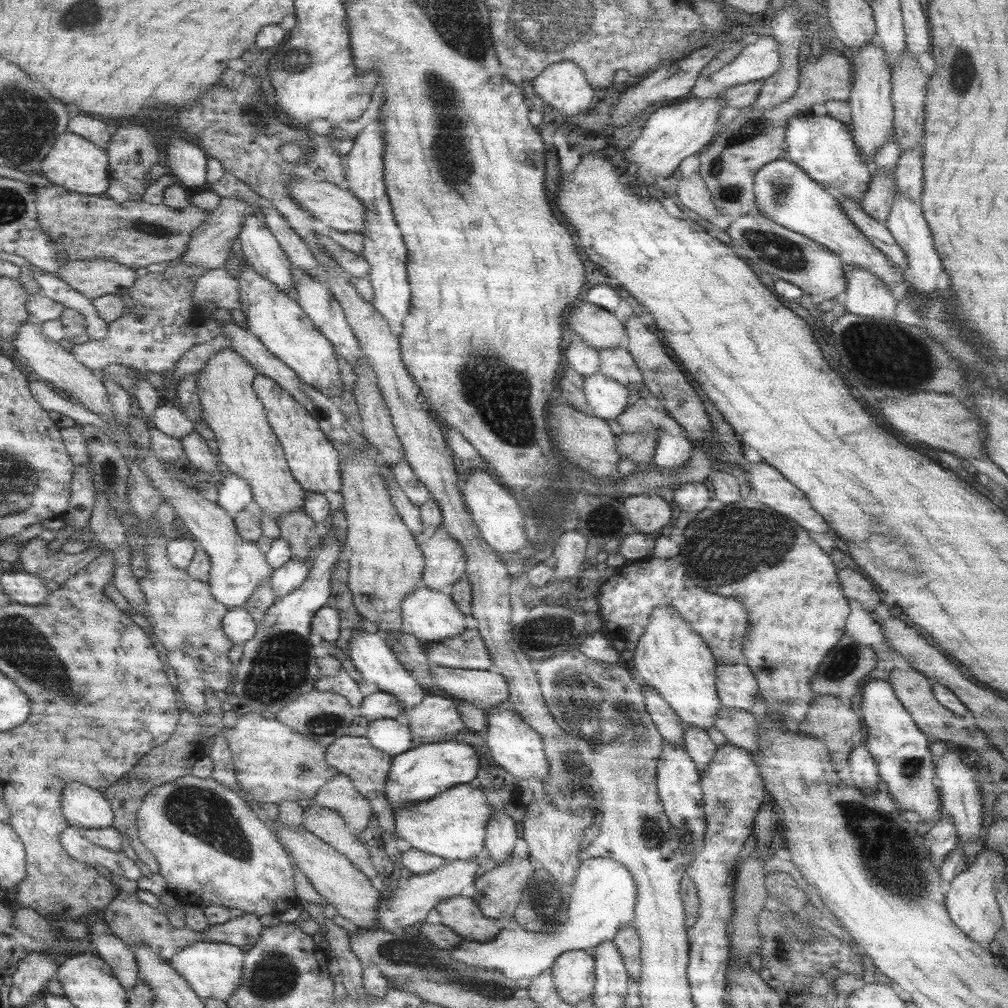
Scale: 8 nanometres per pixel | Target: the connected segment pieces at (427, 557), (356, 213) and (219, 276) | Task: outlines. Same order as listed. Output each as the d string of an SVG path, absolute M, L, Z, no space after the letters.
M439 528L427 542L419 542L423 552L421 582L425 588L439 592L443 586L453 586L465 574L465 554L455 540Z
M301 178L295 180L289 190L291 190L291 198L295 198L295 202L305 212L309 212L315 220L321 220L323 224L327 224L331 230L347 232L347 234L367 232L367 208L357 196L353 196L351 190L341 190L339 186L329 182L311 182Z
M225 266L217 270L209 270L207 274L195 280L193 300L195 300L195 306L213 304L217 308L241 310L239 280L229 270L225 270Z

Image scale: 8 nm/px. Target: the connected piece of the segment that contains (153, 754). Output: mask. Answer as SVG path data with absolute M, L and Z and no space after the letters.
M211 696L207 698L207 708L205 712L197 718L189 712L179 712L179 720L177 720L177 726L173 730L173 734L169 736L167 742L159 744L159 748L151 748L151 752L147 752L133 768L131 772L127 772L125 776L121 776L115 784L111 784L107 790L105 790L105 798L111 806L111 812L113 812L113 824L111 828L129 836L131 840L131 848L135 850L137 858L143 862L143 866L151 872L151 874L157 874L159 872L159 864L155 860L155 856L139 842L137 838L137 812L139 812L139 806L143 804L143 798L147 798L147 794L151 792L151 788L157 788L161 784L169 784L173 780L179 780L183 776L189 776L191 774L191 768L197 760L205 758L205 752L199 748L199 740L201 740L201 724L205 722L207 724L207 734L213 738L217 732L223 730L223 712L221 710L221 702Z

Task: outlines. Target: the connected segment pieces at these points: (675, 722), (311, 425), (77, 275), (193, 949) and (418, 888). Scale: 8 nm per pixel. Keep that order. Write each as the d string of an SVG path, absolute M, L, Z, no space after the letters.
M643 686L643 696L645 696L643 702L647 706L647 712L657 732L661 734L661 740L665 742L665 746L683 748L683 734L687 724L683 724L683 720L677 718L677 714L669 708L669 704L665 704L665 700L657 696L657 692L653 692L653 688Z
M257 374L253 378L251 386L253 386L253 392L257 394L259 402L263 404L265 418L267 418L273 434L277 436L277 440L283 448L291 478L301 486L303 492L307 492L305 500L303 500L303 514L309 516L315 524L323 526L325 518L329 518L329 512L331 512L329 502L325 500L325 494L341 492L341 484L343 484L341 482L341 464L343 462L341 462L339 452L331 446L327 436L321 432L317 420L313 420L309 416L309 412L297 400L293 400L293 396L289 396L283 388L279 388L273 380Z
M71 260L59 268L57 276L89 300L105 294L121 296L131 290L139 278L135 270L111 260Z
M195 942L179 948L179 952L171 958L169 964L171 964L171 970L185 980L185 984L191 988L195 996L199 996L201 1000L209 1000L209 998L221 1000L223 1004L227 1004L227 1000L233 998L235 990L239 990L239 984L243 978L243 956L245 956L245 950L239 946Z
M453 860L437 868L433 874L425 876L411 876L401 888L397 888L389 900L383 900L379 906L379 920L373 930L393 930L393 928L405 928L419 920L425 920L427 912L433 910L439 902L449 900L453 896L459 896L459 892L465 886L471 886L475 882L475 866L477 860Z

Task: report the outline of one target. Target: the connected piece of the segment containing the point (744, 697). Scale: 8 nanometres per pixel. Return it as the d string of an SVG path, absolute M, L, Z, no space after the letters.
M747 664L735 666L717 666L715 670L715 688L721 706L749 712L753 700L759 692L757 680Z

